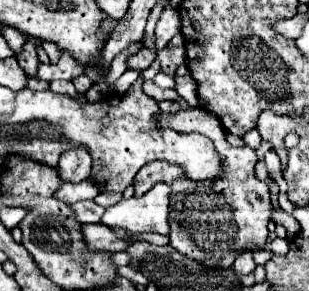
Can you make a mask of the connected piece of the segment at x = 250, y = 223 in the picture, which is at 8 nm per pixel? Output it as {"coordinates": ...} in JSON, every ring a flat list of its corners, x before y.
{"coordinates":[[191,108,191,110,179,110,177,114,161,114,159,126,173,128,177,132,199,132,207,134,207,138,213,140,223,166,225,174,217,180,205,180,205,182,193,182,183,174,179,166,173,166,169,162,151,162,143,166,135,176,135,196,143,196,155,182,165,182,173,188,171,194,171,246,213,268,231,268,237,254,243,250,253,248,265,248,267,242,267,224,271,220,271,192,269,184,261,182,255,176,255,162,257,154,249,146,233,148,225,140,225,130,221,122,207,114,203,108]]}

